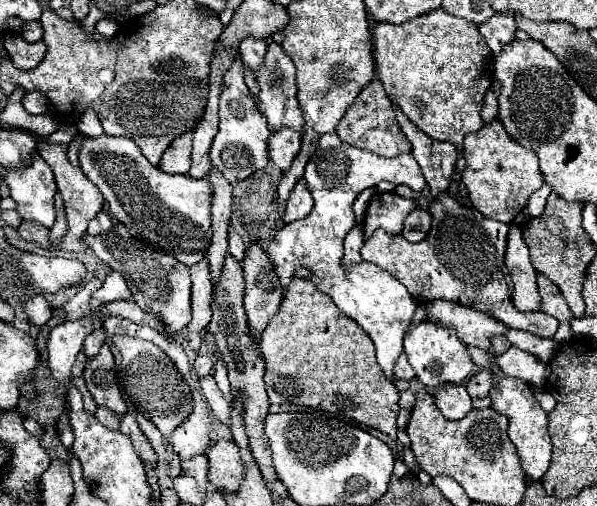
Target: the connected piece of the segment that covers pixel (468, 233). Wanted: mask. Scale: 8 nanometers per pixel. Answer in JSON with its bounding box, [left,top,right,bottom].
[361,194,559,338]

